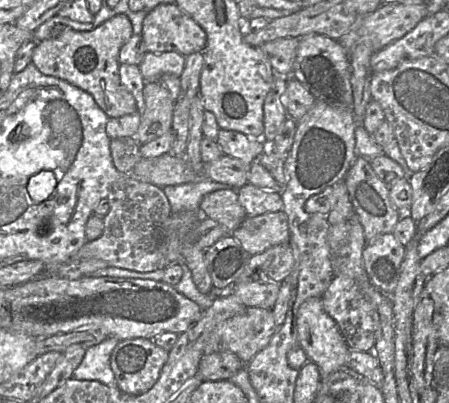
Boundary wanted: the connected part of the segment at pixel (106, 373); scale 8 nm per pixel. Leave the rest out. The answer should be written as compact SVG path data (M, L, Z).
M106 338L103 342L86 349L84 358L73 372L72 378L98 381L109 387L117 387L110 357L118 342L116 338Z

